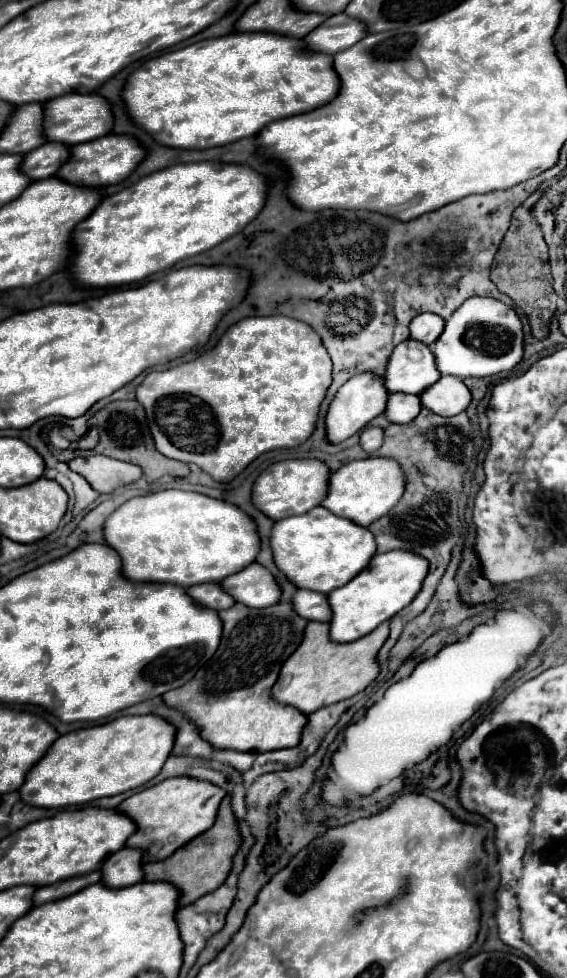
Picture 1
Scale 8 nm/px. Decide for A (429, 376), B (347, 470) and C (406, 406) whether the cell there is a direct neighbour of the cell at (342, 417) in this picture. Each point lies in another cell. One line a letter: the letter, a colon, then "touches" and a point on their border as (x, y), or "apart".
A: touches (384, 384)
B: apart
C: touches (386, 402)

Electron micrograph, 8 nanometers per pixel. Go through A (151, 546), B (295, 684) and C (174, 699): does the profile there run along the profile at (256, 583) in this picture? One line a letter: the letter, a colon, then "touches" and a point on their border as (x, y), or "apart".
A: touches (237, 571)
B: apart
C: touches (256, 608)

